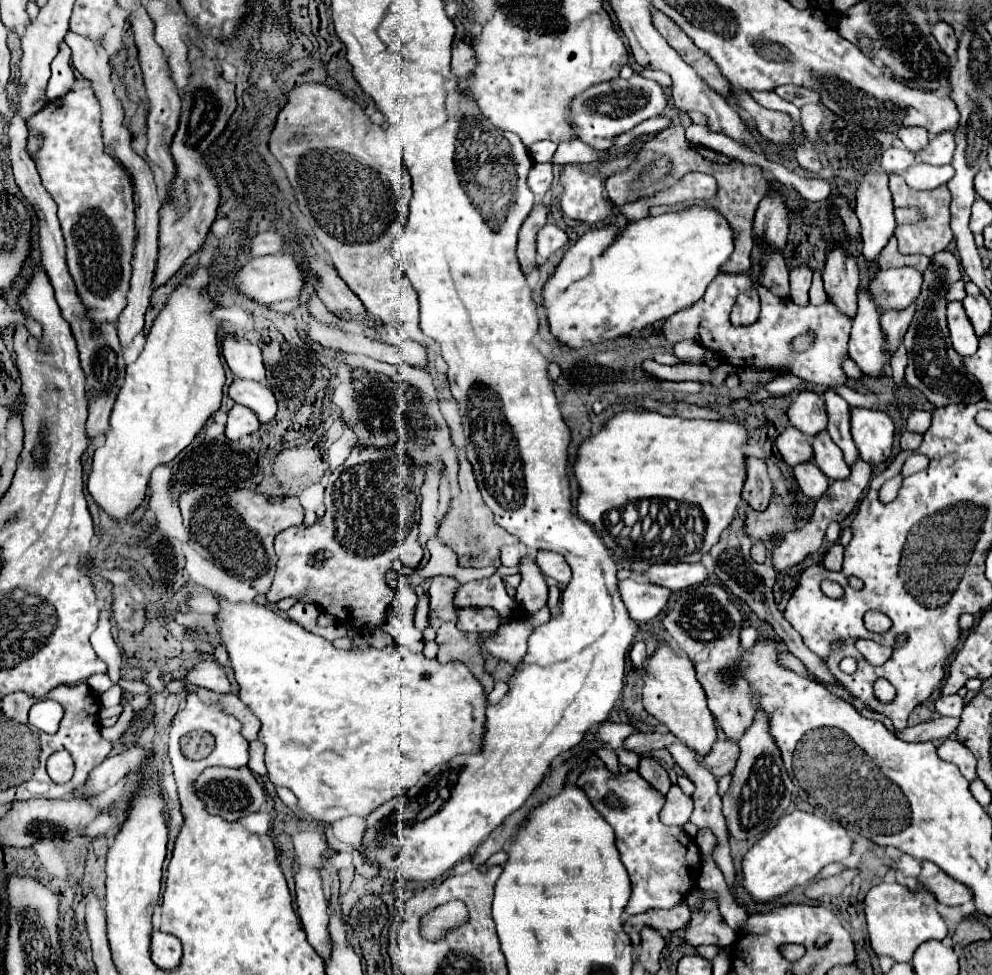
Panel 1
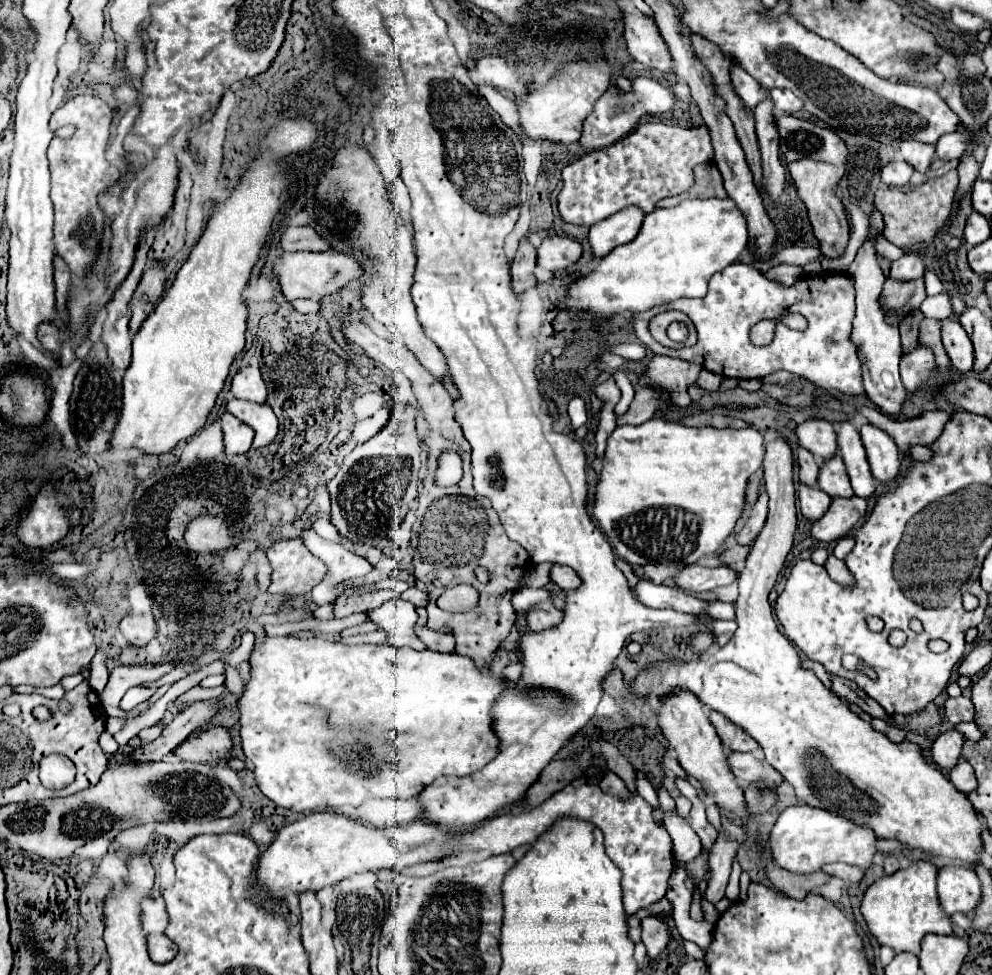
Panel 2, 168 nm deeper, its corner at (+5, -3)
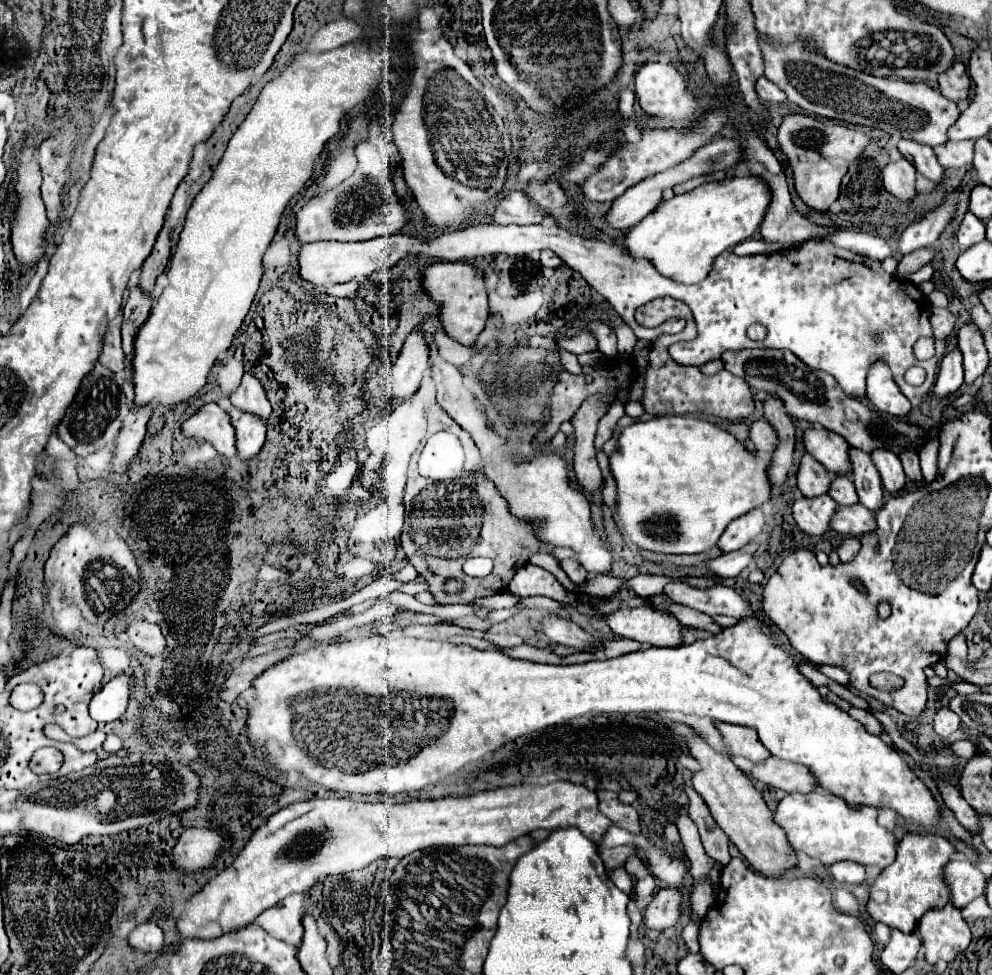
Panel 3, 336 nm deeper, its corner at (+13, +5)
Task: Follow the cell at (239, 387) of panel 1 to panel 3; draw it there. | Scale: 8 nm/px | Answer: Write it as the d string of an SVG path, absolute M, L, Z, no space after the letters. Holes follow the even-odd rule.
M230 407L228 415L232 419L232 425L236 429L236 449L240 459L252 459L266 441L266 421L258 415L252 415L248 411Z

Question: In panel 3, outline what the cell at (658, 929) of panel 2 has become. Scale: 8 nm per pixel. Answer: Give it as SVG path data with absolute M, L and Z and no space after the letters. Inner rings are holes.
M660 889L644 909L644 927L650 931L664 931L674 927L680 919L680 893L674 889Z

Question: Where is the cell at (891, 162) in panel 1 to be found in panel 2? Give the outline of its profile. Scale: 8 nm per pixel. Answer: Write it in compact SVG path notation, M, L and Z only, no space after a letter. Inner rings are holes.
M892 161L880 171L882 181L890 187L908 187L912 173L914 169L906 161Z

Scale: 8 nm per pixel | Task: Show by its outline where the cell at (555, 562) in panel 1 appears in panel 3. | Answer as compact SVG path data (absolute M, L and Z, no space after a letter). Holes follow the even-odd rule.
M564 559L564 561L560 561L560 567L562 567L564 573L570 577L570 581L576 583L576 585L586 579L586 571L584 571L582 565L576 563L574 559Z

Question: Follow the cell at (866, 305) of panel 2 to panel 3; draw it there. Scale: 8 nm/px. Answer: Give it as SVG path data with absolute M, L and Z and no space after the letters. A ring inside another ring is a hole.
M878 359L872 363L868 377L866 377L866 397L872 401L872 405L890 417L904 417L910 411L910 401L906 395L902 395L900 387L892 379L892 371L888 365Z

